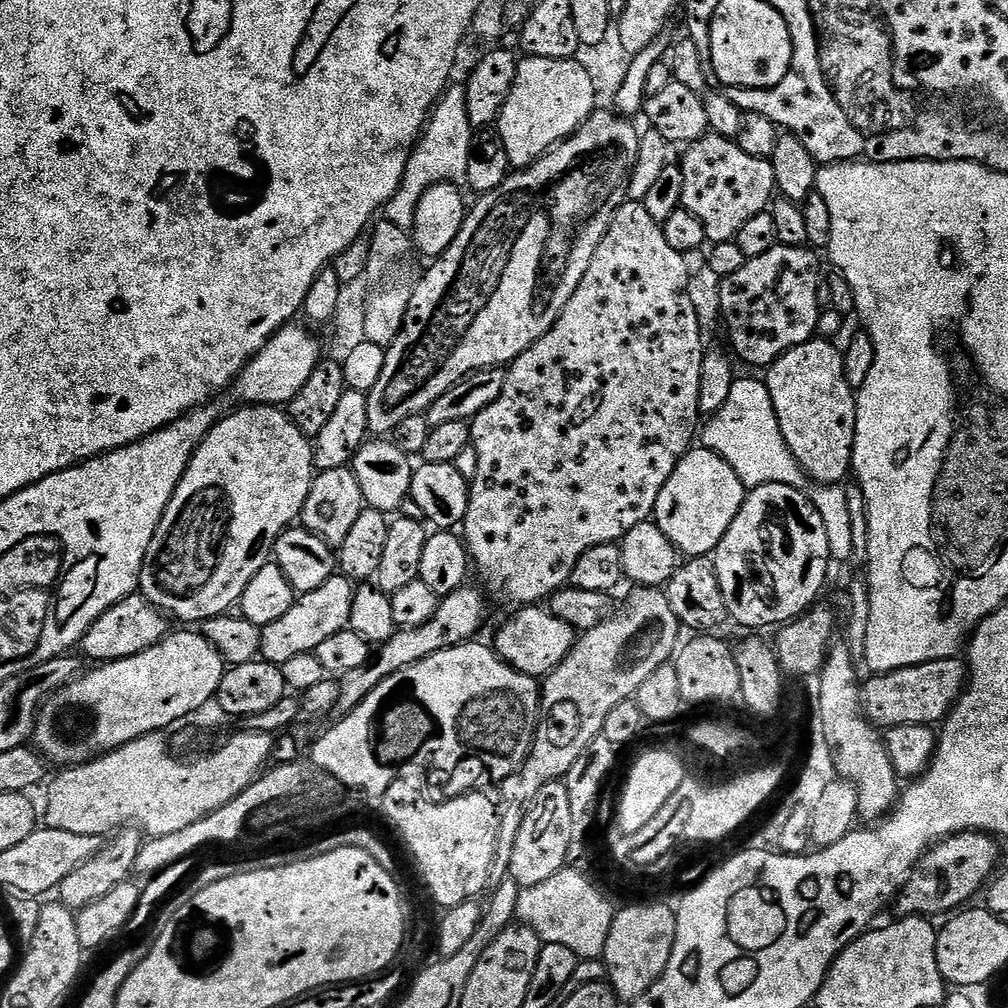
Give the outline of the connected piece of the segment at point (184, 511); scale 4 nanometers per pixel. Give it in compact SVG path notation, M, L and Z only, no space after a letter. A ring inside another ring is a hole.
M266 404L240 406L237 412L230 413L225 420L224 417L217 419L216 425L208 431L207 438L197 446L196 452L192 455L192 461L188 464L188 469L184 472L180 484L174 490L174 494L162 514L160 525L156 527L156 533L146 550L146 558L140 571L139 595L145 596L155 608L159 608L173 621L197 620L197 622L203 622L215 616L231 613L239 605L240 599L244 597L246 586L250 586L250 578L254 578L254 574L258 574L258 570L262 570L262 566L270 563L276 539L287 528L293 527L299 521L300 511L306 502L306 494L310 490L314 475L312 449L313 445L310 443L309 437L304 436L298 430L295 422L288 417L287 411L280 406Z

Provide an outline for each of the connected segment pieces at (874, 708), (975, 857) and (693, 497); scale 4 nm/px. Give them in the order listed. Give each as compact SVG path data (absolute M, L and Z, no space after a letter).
M949 658L946 660L931 660L930 662L926 662L925 664L915 664L914 666L910 666L909 668L899 668L898 670L894 670L893 672L881 672L879 674L869 675L869 680L866 679L862 684L862 707L863 714L867 717L868 720L872 722L876 726L876 728L880 730L887 730L889 728L893 728L894 726L906 726L907 724L927 724L929 726L936 726L941 723L947 717L948 713L952 711L953 708L956 707L960 696L963 694L966 681L969 679L970 673L966 667L965 661L960 658Z
M960 832L957 836L949 836L932 845L924 856L917 862L908 880L900 890L900 895L894 901L894 908L900 916L923 916L925 918L937 918L943 912L955 913L963 909L969 903L968 899L976 891L983 889L993 879L997 871L996 863L1000 860L1000 848L995 839L986 832Z
M696 446L680 459L666 486L662 486L654 523L685 557L712 556L726 530L730 530L730 522L734 522L745 495L744 483L731 466L718 453Z

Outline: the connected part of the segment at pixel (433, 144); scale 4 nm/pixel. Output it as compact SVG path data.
M464 72L462 78L448 78L449 85L429 115L421 138L407 162L403 180L382 210L386 220L393 222L404 231L411 229L417 204L421 200L421 194L426 189L435 184L460 184L468 177L466 169L469 166L469 152L474 135L465 104L465 84L469 76L468 73Z

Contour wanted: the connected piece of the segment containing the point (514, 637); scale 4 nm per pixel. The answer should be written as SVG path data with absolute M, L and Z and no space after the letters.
M524 606L513 612L516 613L496 632L494 651L514 670L527 676L543 678L560 663L565 652L576 643L578 633L544 606Z

